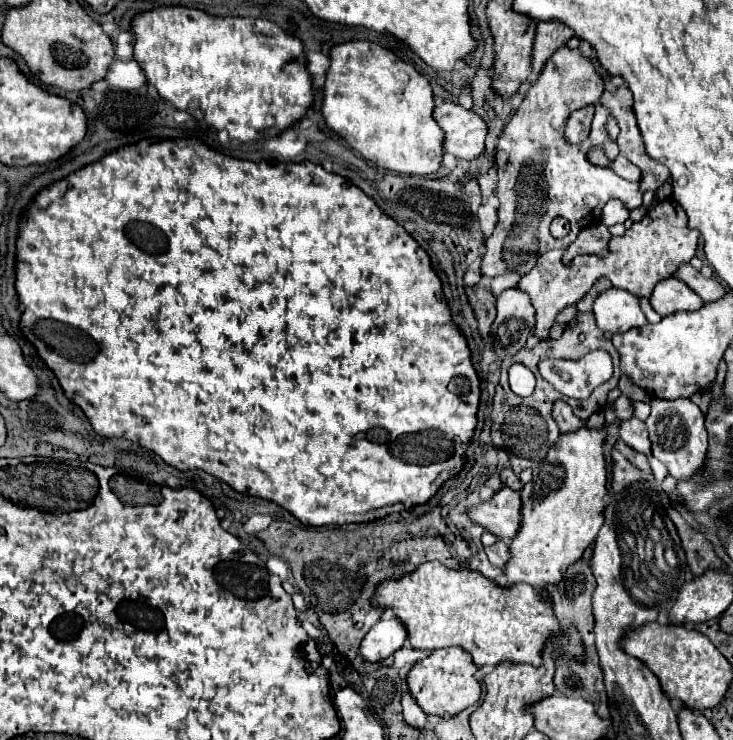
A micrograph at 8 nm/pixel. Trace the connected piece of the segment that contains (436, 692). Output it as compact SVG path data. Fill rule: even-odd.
M462 647L436 649L430 657L418 661L412 667L408 673L408 689L426 715L456 715L462 709L474 705L482 695L480 683L474 677L476 671L478 667Z

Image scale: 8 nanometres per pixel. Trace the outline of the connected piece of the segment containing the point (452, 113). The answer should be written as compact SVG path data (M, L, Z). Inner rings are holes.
M444 101L434 109L434 117L446 135L446 153L452 153L458 159L476 159L484 153L488 125L480 115L466 111L452 101Z

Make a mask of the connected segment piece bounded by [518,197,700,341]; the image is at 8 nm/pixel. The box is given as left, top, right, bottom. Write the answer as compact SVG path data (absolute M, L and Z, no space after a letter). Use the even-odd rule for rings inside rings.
M672 197L664 201L672 203L652 205L642 221L634 223L634 227L628 229L622 237L612 237L608 241L606 257L580 255L572 259L572 265L564 265L562 251L554 249L540 255L532 271L522 275L518 287L530 295L532 305L536 307L536 327L540 341L548 339L548 329L556 321L556 315L566 305L578 303L598 279L606 277L612 287L630 291L636 297L650 297L658 281L674 277L680 265L690 263L690 259L696 255L700 231L694 231L686 225L688 219L684 215L684 209Z

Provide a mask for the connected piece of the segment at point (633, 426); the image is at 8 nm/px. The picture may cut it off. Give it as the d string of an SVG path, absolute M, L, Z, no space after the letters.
M636 417L628 419L628 421L622 421L620 425L620 437L626 445L630 445L634 451L640 451L644 455L650 455L652 449L650 449L650 439L648 439L648 431L646 431L646 425L642 421L638 421Z

